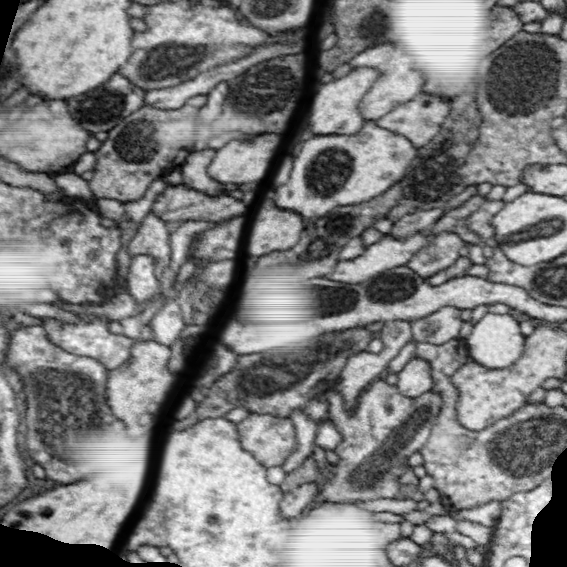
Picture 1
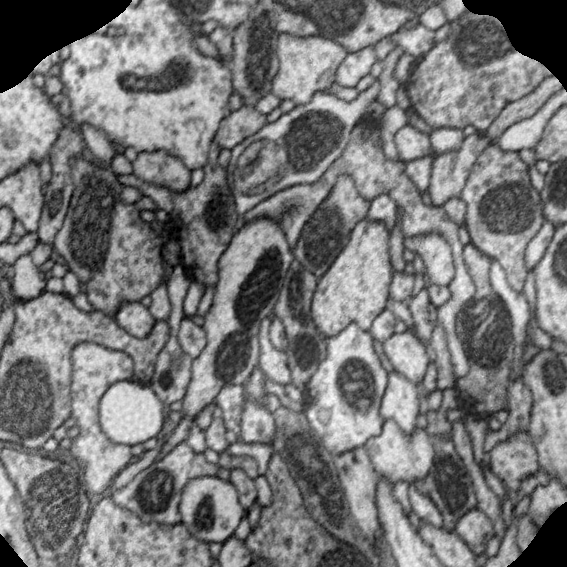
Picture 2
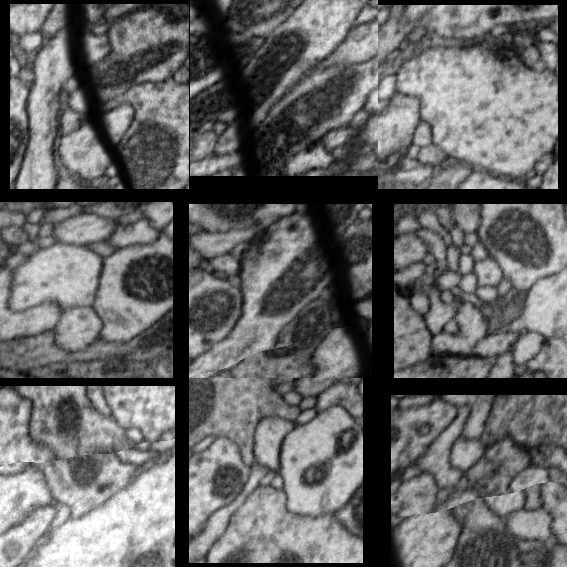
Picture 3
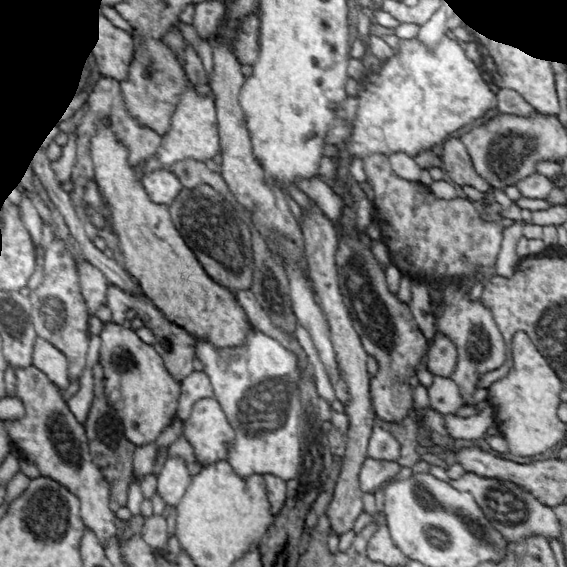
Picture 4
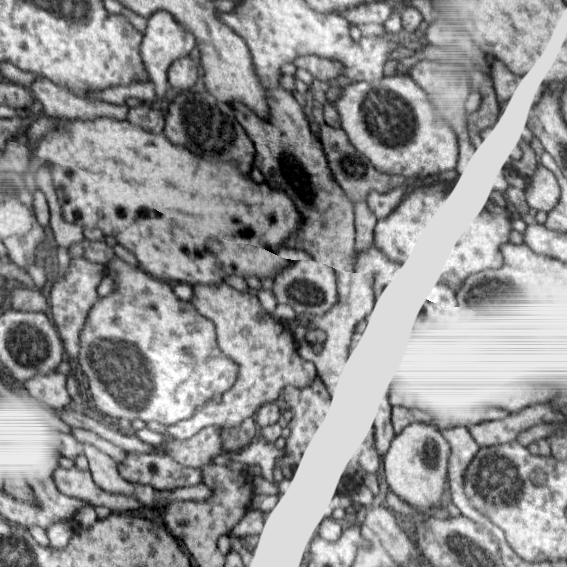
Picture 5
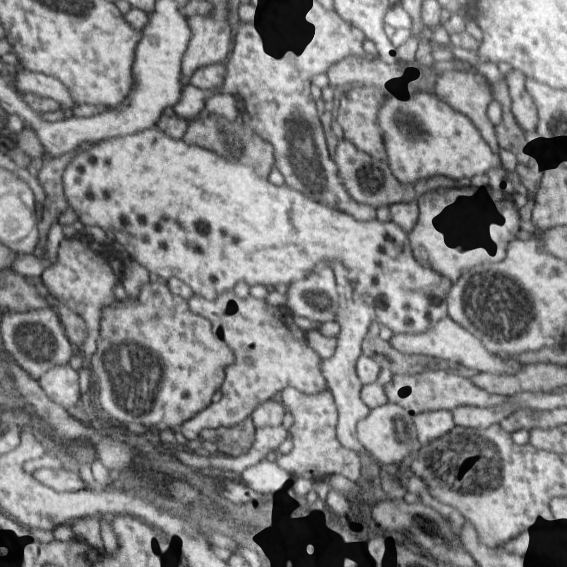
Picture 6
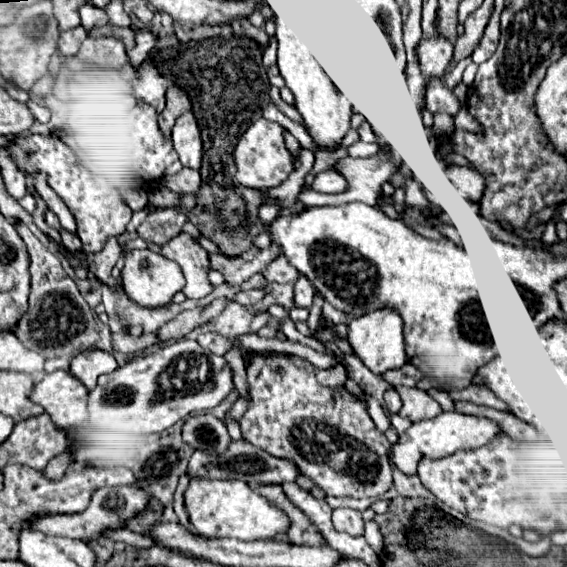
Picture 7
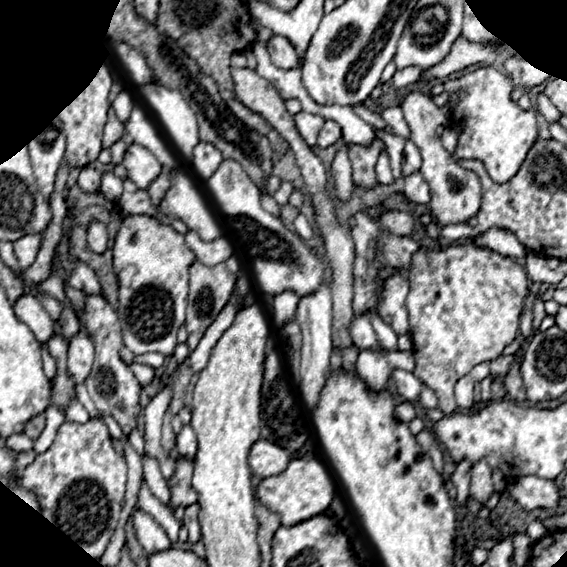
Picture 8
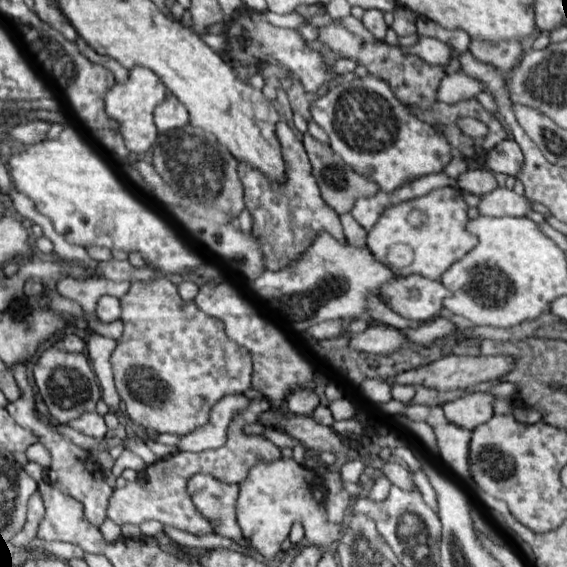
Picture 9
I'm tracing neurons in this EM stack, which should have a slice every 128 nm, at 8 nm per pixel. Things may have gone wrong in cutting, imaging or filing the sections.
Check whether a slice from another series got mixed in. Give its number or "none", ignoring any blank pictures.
7

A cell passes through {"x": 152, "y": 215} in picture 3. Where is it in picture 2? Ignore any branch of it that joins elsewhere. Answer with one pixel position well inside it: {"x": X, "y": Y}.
{"x": 402, "y": 285}

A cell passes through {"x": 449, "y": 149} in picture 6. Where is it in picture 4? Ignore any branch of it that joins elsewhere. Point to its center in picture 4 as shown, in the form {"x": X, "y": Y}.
{"x": 136, "y": 385}

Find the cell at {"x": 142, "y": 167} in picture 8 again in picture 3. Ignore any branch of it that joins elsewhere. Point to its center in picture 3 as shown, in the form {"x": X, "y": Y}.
{"x": 82, "y": 230}

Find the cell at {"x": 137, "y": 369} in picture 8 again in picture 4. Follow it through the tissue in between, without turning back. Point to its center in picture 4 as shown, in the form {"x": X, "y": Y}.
{"x": 93, "y": 284}

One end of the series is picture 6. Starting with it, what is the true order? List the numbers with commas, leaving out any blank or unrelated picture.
6, 5, 9, 8, 4, 3, 1, 2

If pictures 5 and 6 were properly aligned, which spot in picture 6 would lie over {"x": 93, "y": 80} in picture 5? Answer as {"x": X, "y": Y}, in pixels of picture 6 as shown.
{"x": 115, "y": 91}

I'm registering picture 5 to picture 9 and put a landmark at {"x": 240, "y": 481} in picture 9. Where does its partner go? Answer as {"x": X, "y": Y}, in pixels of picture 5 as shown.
{"x": 193, "y": 478}

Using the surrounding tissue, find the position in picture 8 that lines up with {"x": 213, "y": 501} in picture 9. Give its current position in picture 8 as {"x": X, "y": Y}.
{"x": 538, "y": 185}

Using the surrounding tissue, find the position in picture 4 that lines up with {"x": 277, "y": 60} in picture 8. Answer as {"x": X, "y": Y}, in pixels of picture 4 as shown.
{"x": 363, "y": 541}

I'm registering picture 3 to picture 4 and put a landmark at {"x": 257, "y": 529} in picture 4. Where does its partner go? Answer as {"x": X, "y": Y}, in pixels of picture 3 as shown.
{"x": 53, "y": 321}

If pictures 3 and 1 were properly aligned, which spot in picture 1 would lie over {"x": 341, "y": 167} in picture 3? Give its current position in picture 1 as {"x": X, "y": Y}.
{"x": 345, "y": 411}

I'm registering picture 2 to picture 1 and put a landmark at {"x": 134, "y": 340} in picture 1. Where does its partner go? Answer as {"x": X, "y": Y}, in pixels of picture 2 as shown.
{"x": 362, "y": 85}

